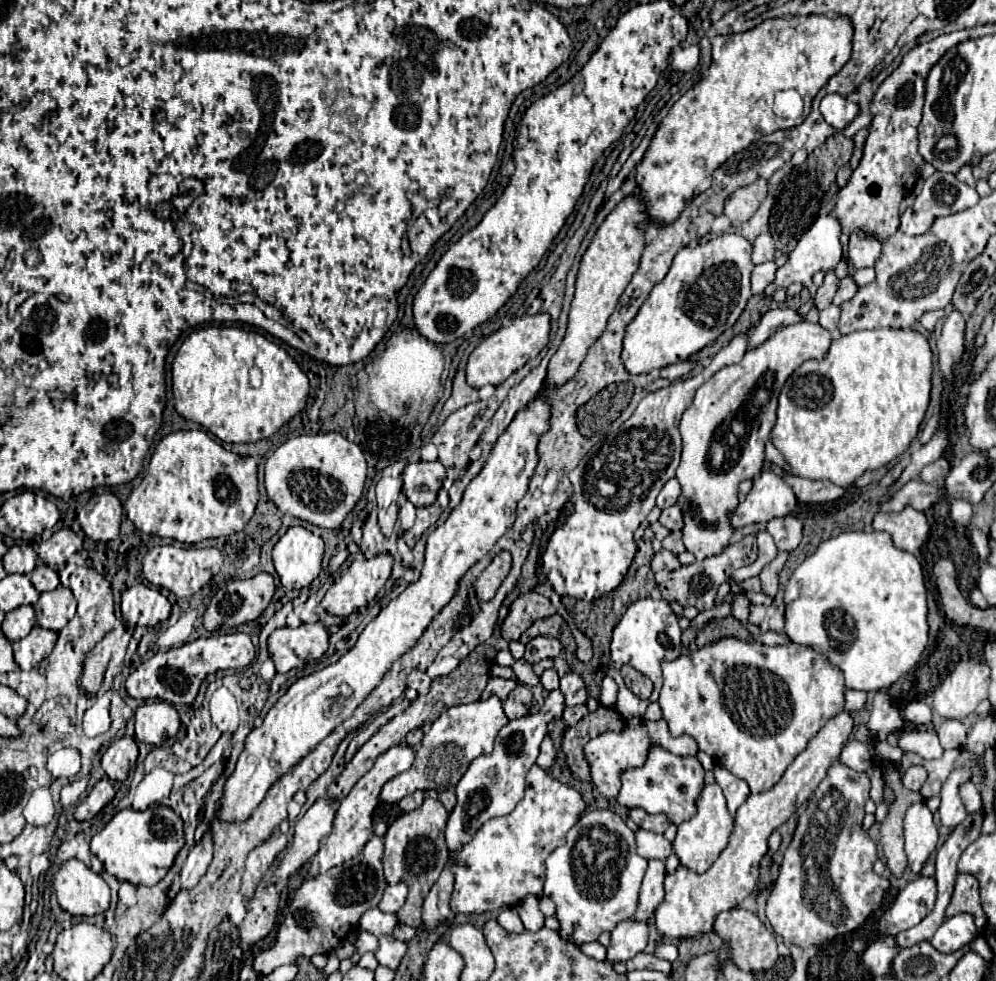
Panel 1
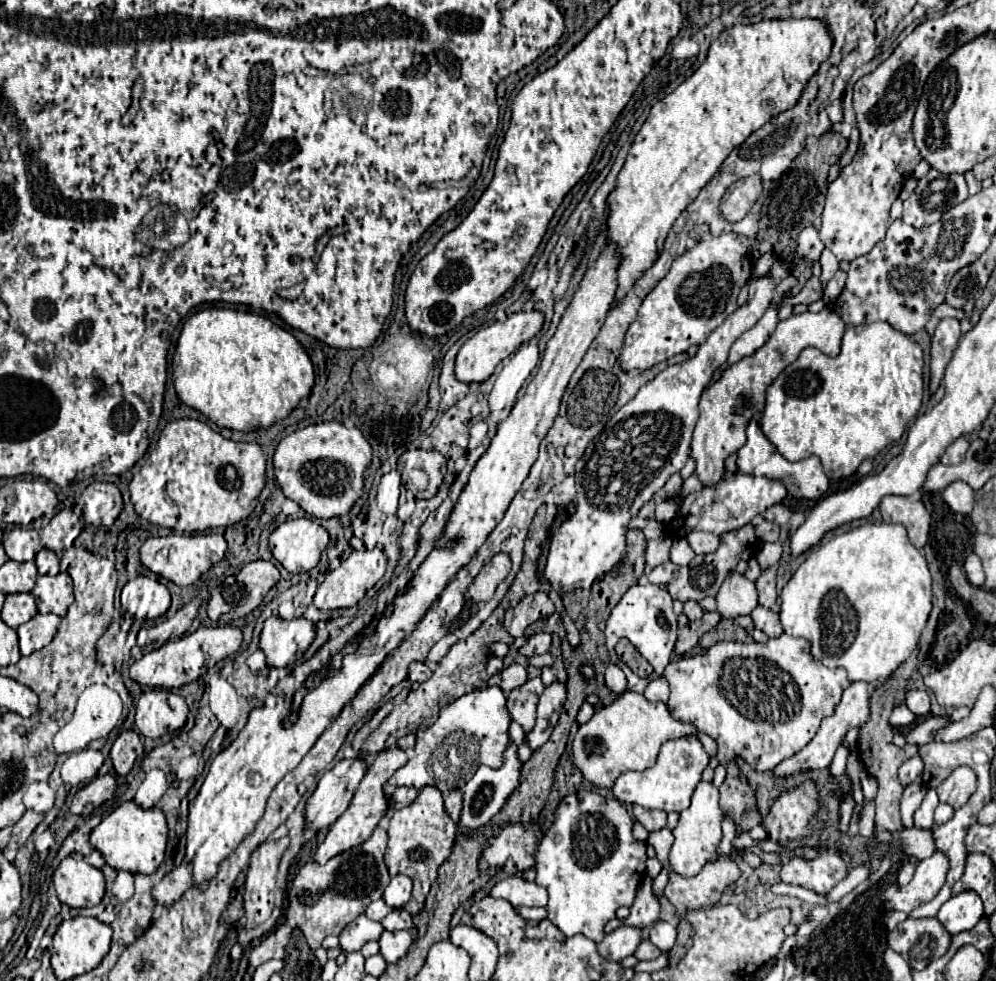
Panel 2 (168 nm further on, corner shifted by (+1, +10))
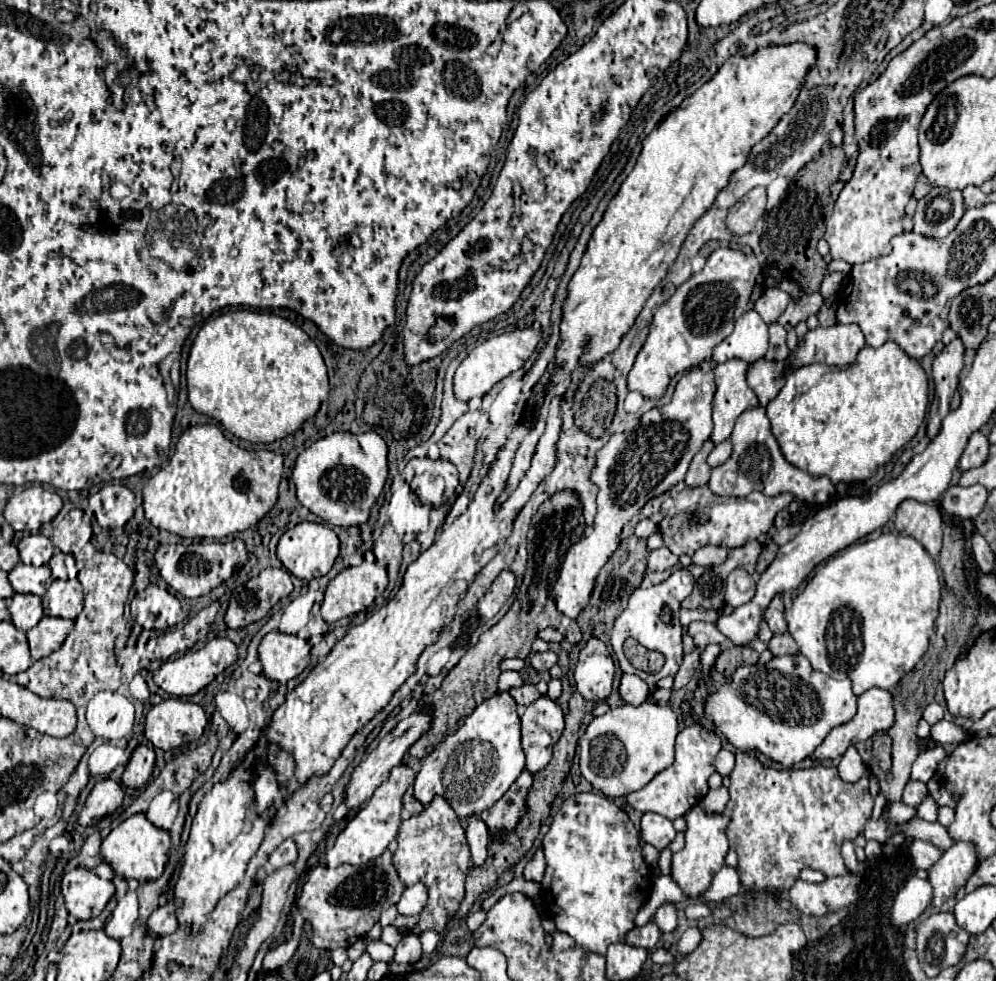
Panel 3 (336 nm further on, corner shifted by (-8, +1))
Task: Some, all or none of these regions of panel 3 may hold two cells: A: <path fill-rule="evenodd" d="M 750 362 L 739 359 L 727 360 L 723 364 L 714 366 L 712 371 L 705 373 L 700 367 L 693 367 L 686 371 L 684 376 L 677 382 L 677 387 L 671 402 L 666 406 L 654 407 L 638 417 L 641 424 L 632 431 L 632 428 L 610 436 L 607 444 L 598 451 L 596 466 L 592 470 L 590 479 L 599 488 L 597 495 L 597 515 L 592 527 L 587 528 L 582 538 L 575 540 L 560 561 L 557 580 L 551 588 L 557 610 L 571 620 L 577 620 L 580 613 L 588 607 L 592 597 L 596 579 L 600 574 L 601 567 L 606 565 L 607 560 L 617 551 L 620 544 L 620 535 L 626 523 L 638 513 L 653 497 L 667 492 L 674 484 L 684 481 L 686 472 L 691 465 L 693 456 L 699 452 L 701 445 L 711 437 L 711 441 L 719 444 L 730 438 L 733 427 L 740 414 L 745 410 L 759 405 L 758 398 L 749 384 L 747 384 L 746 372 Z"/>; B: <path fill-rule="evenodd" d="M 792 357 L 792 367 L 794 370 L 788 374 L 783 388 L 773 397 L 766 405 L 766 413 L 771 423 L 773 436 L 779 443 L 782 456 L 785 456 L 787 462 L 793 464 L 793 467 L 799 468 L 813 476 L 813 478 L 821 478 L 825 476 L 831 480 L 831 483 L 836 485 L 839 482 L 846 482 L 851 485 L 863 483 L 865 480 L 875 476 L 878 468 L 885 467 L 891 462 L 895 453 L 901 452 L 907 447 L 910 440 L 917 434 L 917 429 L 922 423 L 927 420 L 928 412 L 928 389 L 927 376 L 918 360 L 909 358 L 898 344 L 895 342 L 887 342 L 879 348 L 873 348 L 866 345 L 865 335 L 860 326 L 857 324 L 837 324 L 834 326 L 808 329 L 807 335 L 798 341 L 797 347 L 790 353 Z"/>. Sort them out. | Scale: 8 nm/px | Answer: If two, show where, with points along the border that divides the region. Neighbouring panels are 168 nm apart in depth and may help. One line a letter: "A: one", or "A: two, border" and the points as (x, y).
A: two, border (712, 371), (715, 390), (711, 406), (713, 426), (710, 436)
B: two, border (866, 345), (856, 354), (854, 360), (845, 366), (815, 361), (800, 365), (794, 369)

